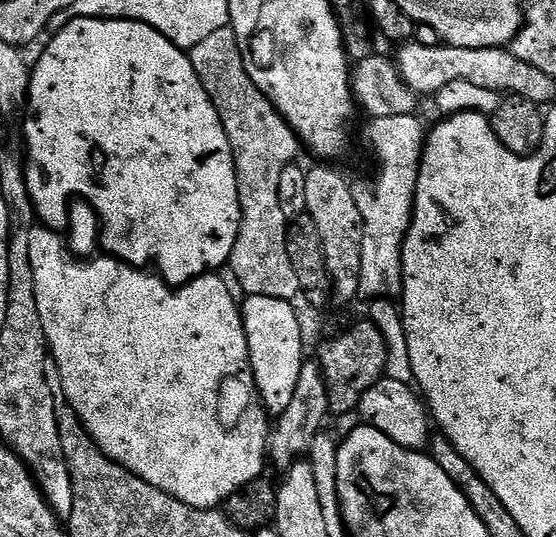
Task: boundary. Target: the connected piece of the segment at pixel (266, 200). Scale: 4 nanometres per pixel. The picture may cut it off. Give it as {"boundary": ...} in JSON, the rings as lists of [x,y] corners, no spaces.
{"boundary":[[[231,26],[198,42],[198,46],[190,49],[190,55],[194,70],[226,130],[236,163],[238,194],[244,192],[240,199],[240,233],[234,242],[230,269],[247,295],[295,301],[301,290],[298,274],[294,274],[286,250],[290,222],[279,205],[278,184],[302,149],[301,141],[273,104],[254,86],[250,74],[246,74]]]}

